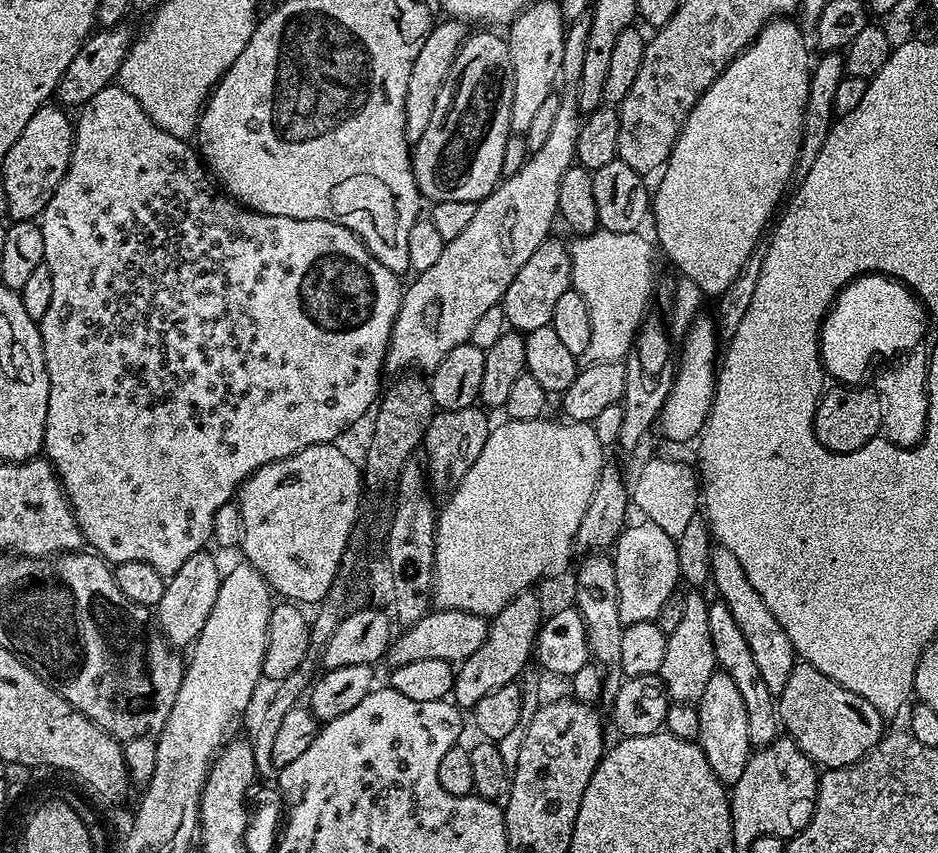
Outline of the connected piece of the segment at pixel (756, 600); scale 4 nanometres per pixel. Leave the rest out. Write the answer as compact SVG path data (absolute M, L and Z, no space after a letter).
M719 546L713 547L710 580L712 584L716 583L715 595L724 600L726 606L730 606L730 612L734 614L734 620L738 622L750 650L754 653L754 662L770 694L778 698L790 678L790 670L794 670L798 662L794 646L790 638L786 638L786 630L778 626L778 618L770 614L770 606L766 606L766 602L762 602L762 597L758 595L758 590L750 586L750 578L746 578L746 570L742 570L742 564L738 562L738 558L734 558L734 554L730 554L730 550Z

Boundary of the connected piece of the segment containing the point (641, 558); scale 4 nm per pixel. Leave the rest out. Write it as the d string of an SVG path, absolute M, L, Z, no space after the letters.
M641 519L640 522L641 524L629 523L614 545L618 610L620 621L626 626L647 620L655 621L658 610L662 610L666 598L670 598L670 594L677 591L682 580L675 539L648 519Z

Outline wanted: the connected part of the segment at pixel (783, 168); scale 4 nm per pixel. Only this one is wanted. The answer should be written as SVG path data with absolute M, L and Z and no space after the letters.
M788 18L773 20L770 24L765 24L764 28L756 36L756 41L749 48L738 53L726 66L726 70L713 82L702 94L702 98L690 110L686 122L682 126L680 136L676 139L676 145L671 154L668 155L668 163L663 169L664 177L660 180L660 185L654 188L654 195L650 200L650 216L654 221L656 219L655 243L672 259L672 264L681 273L683 279L694 282L700 287L701 293L712 295L712 298L719 297L730 286L738 274L746 266L752 251L761 243L760 235L769 227L773 219L772 211L776 207L781 207L780 199L784 196L784 191L788 188L788 183L794 180L796 170L796 159L800 157L800 143L802 142L802 114L806 106L806 98L810 90L810 60L808 64L808 48L804 45L805 33L799 23L793 22Z

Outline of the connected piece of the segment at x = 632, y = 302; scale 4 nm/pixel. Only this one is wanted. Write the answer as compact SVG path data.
M597 230L575 237L576 241L568 244L568 252L572 256L572 288L586 302L586 310L590 310L590 346L586 346L584 356L592 358L593 363L623 361L632 348L632 343L640 325L646 319L644 311L652 300L652 283L656 280L656 260L652 257L654 244L643 236L643 231L605 232Z

